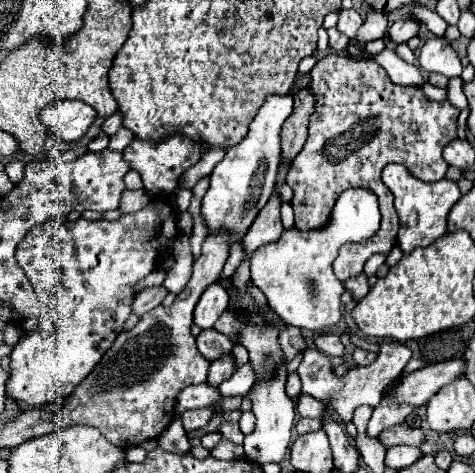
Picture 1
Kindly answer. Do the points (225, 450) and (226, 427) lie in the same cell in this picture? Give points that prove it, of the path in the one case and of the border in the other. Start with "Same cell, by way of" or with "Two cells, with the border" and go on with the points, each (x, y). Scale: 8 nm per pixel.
Two cells, with the border (223, 438), (226, 438), (227, 440), (230, 440), (231, 442), (237, 445), (243, 445)

